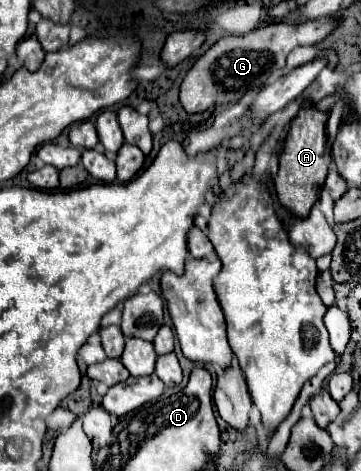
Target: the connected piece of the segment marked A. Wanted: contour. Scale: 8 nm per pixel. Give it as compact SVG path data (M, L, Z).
M303 105L295 119L289 125L289 133L285 139L285 149L279 157L279 173L275 179L275 191L279 197L279 203L291 213L295 219L305 219L319 199L321 187L327 177L327 167L331 163L331 147L327 143L327 125L329 113L321 113L317 109L311 109L309 105Z

